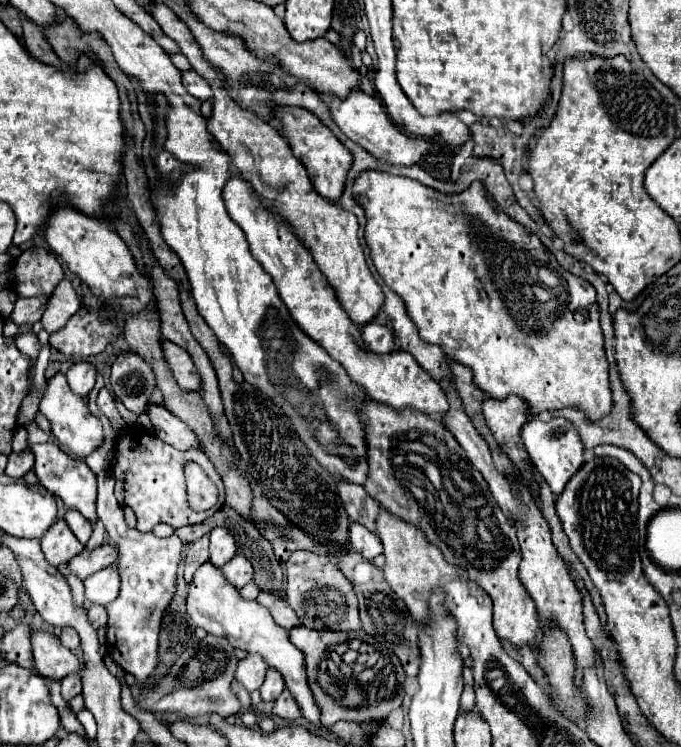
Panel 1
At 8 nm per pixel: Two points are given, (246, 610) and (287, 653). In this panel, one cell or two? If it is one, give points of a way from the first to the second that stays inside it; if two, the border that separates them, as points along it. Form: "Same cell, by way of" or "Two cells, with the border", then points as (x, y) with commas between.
Same cell, by way of (266, 630)

